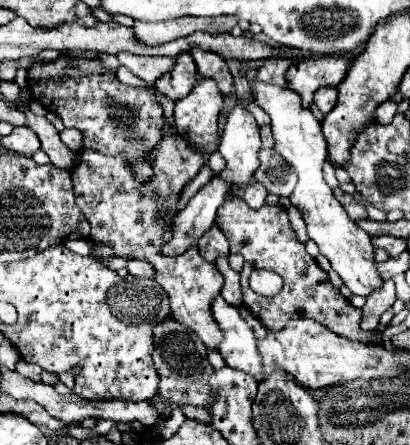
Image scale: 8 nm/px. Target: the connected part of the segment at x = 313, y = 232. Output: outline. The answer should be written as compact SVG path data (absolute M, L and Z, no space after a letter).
M254 83L254 101L270 115L272 133L276 141L276 151L294 167L298 175L298 185L290 195L290 203L300 209L306 221L308 237L318 243L320 253L328 257L332 269L342 277L344 285L354 293L368 297L372 291L382 287L382 277L376 269L374 261L374 245L370 243L370 235L360 229L346 213L346 209L336 201L332 189L322 177L322 167L328 159L326 141L320 131L320 123L304 109L300 103L300 95L296 95L288 87L274 87L264 83Z

